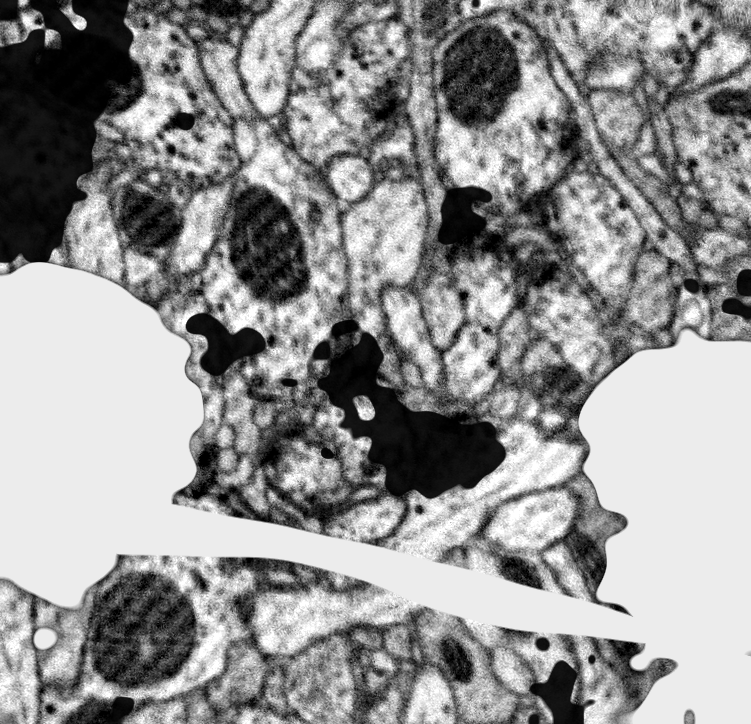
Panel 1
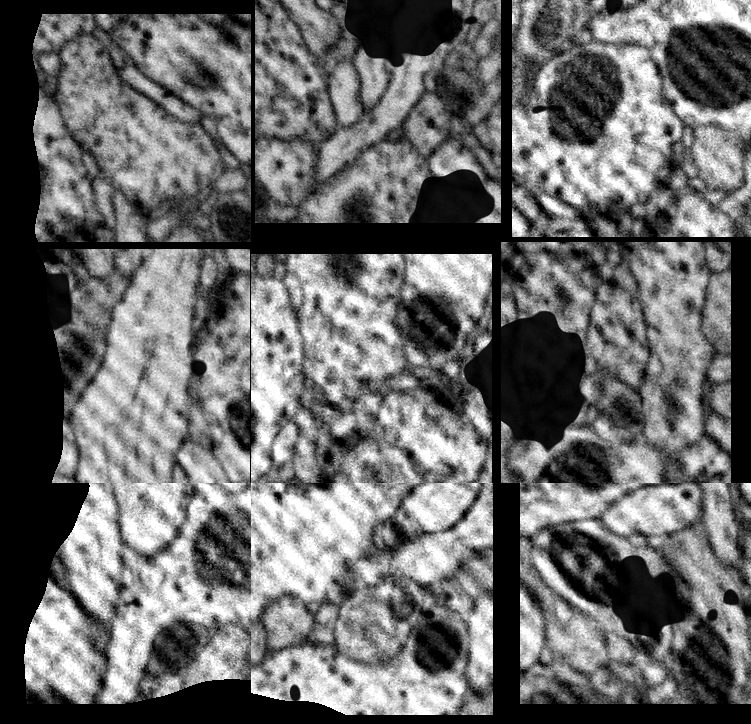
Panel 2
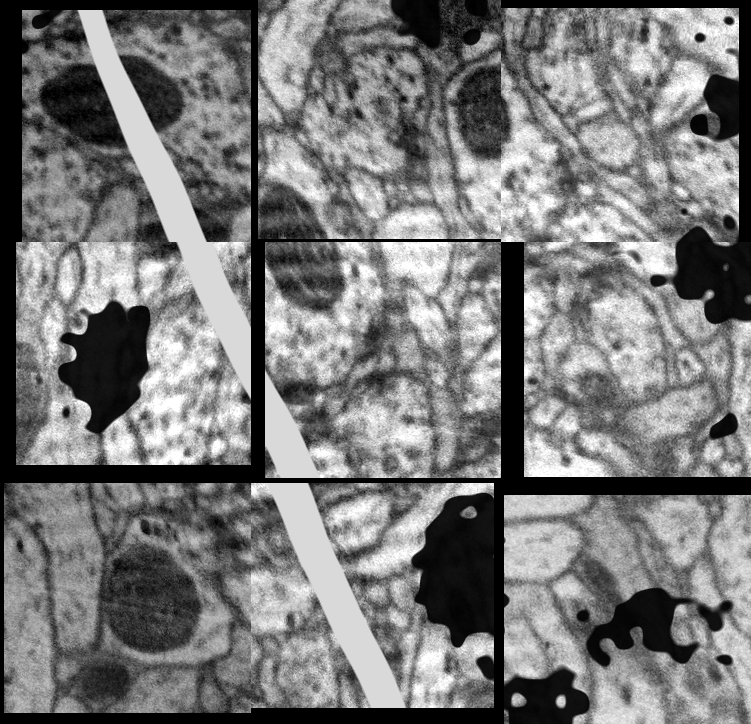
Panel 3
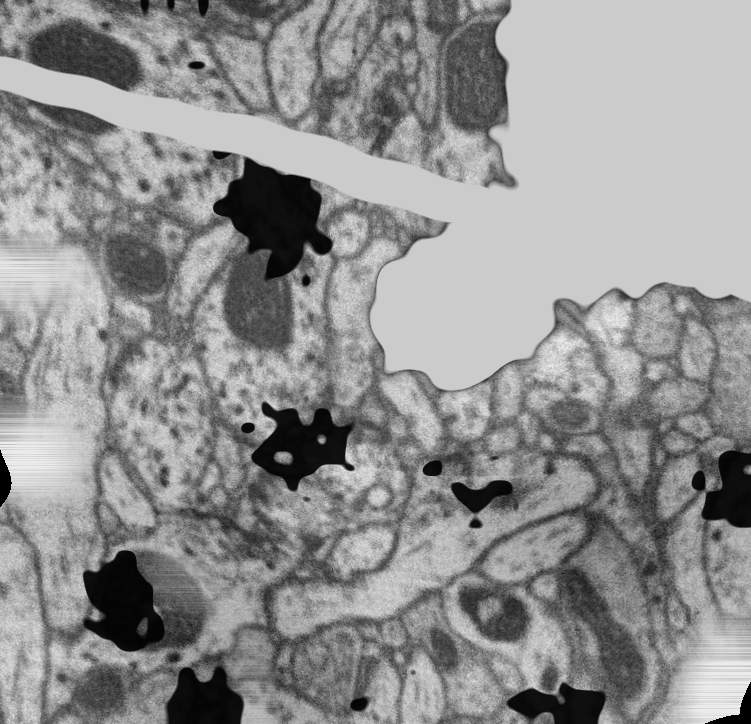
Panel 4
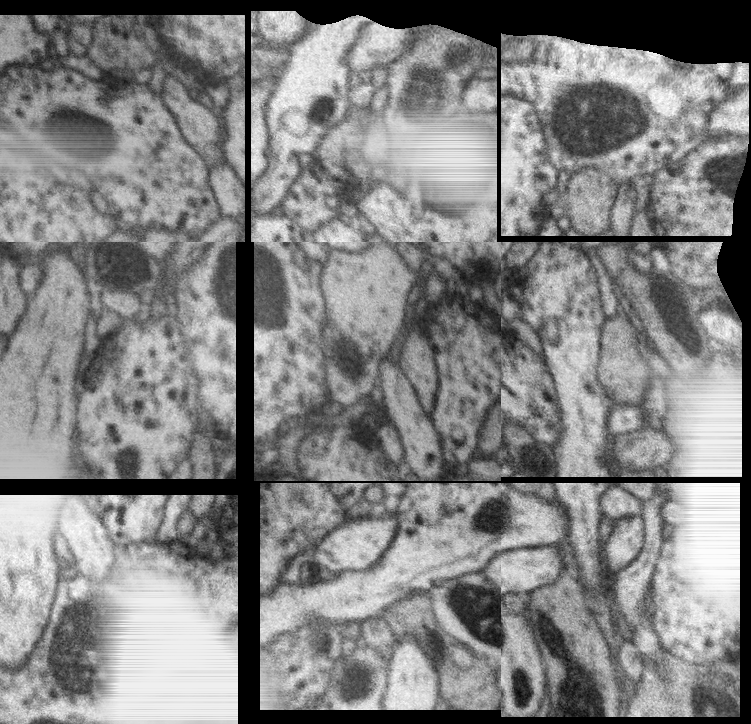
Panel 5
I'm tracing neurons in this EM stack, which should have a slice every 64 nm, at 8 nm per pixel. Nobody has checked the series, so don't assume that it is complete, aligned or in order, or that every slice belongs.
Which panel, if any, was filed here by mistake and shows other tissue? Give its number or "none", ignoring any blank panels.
none

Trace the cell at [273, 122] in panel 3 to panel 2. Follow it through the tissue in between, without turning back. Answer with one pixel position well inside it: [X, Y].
[322, 31]

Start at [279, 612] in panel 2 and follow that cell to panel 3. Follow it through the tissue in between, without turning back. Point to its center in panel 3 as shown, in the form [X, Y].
[246, 670]

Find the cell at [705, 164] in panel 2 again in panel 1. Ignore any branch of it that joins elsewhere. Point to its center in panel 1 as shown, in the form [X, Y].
[619, 117]

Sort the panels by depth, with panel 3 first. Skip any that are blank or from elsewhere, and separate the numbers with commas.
3, 1, 4, 5, 2

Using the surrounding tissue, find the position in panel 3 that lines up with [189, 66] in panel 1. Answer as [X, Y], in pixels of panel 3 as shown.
[223, 77]

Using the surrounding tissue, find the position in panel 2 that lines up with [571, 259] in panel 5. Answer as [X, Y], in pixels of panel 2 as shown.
[711, 209]

